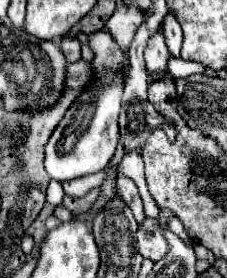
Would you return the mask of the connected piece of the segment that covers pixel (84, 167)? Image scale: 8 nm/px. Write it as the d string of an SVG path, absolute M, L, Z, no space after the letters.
M104 31L90 35L90 47L96 55L92 65L98 65L98 81L74 101L46 143L46 173L60 183L102 171L110 163L118 143L118 113L128 55Z

